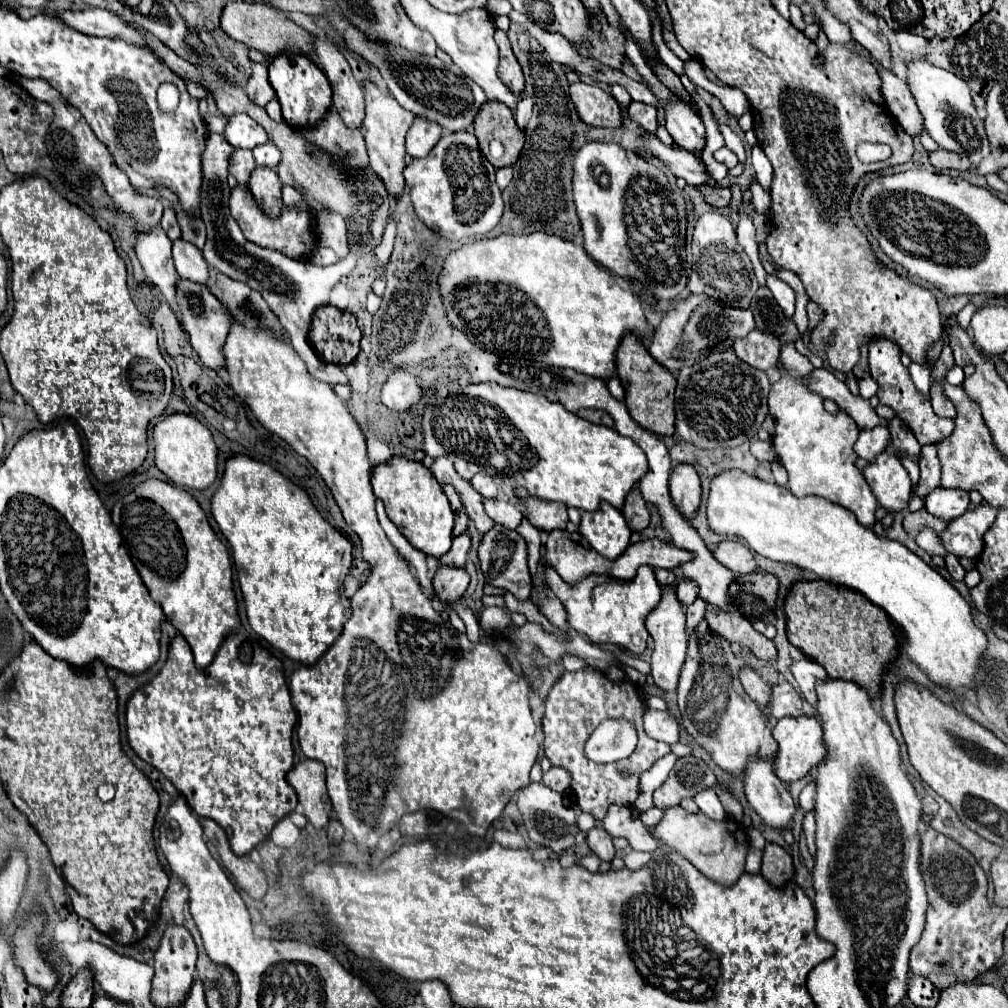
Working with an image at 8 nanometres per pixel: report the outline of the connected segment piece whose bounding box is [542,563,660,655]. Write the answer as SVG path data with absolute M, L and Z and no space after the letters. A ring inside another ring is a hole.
M542 563L542 575L546 587L562 601L568 613L568 625L578 631L580 635L588 637L596 645L612 643L624 647L636 655L644 653L648 631L646 631L646 615L660 599L660 585L654 577L652 567L642 567L636 571L636 577L630 581L624 579L610 579L604 575L588 575L576 583L566 583L554 567Z

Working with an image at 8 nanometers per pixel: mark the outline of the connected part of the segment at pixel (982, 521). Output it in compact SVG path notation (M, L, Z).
M980 505L974 511L968 511L948 523L948 527L940 533L940 541L948 553L956 557L976 559L982 549L982 535L988 531L996 517L998 509L990 505Z

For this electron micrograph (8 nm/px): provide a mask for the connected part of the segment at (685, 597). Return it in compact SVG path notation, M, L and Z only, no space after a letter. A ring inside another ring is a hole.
M690 579L678 581L678 585L676 585L676 595L678 595L680 603L692 605L694 599L698 597L698 583L696 583L696 581L690 581Z

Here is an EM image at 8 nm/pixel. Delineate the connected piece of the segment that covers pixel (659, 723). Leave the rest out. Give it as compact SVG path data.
M646 709L644 731L648 737L652 737L656 741L664 741L664 743L674 745L680 735L680 723L670 711Z

